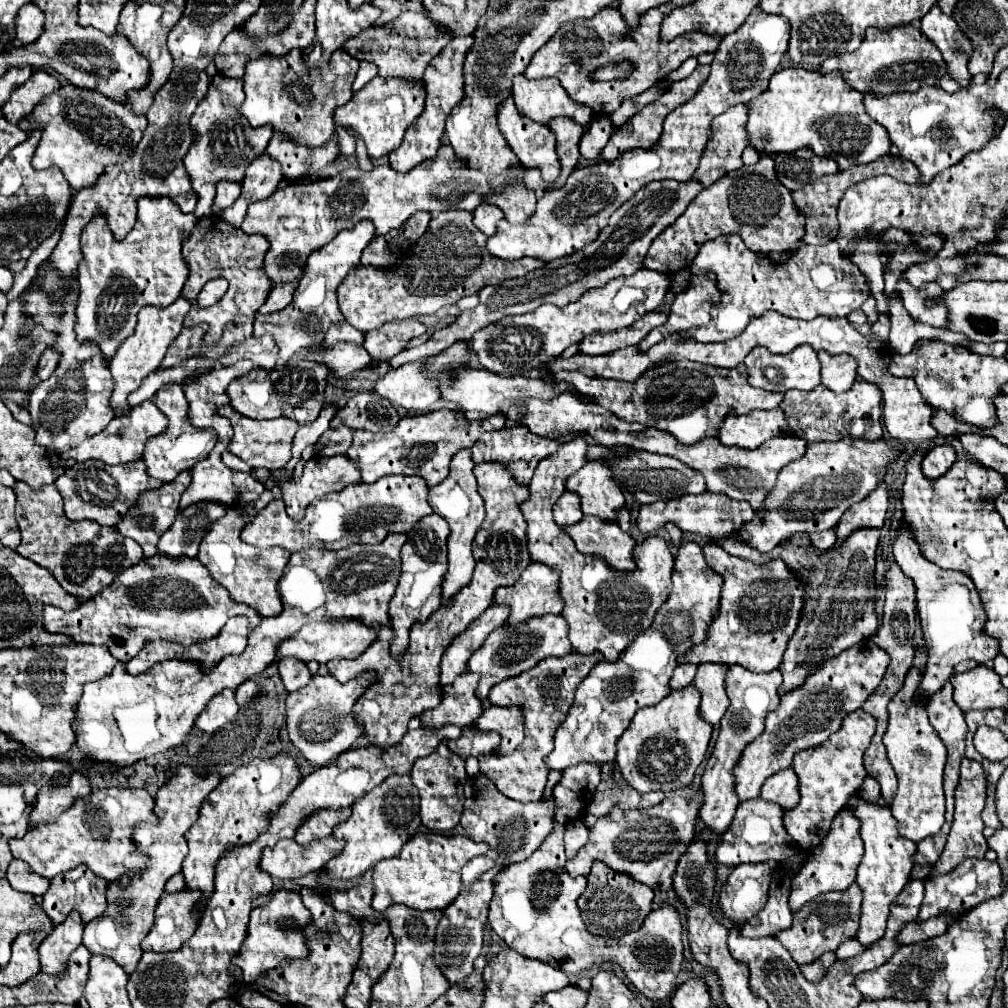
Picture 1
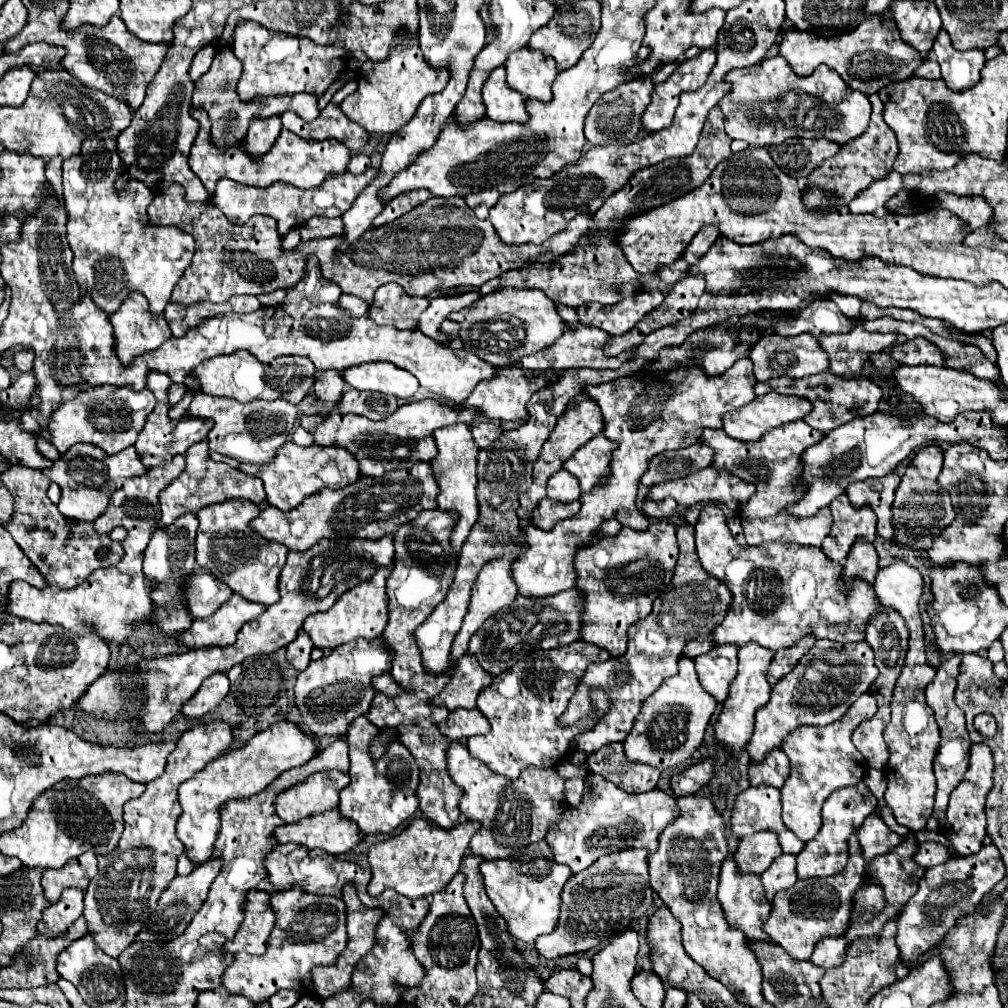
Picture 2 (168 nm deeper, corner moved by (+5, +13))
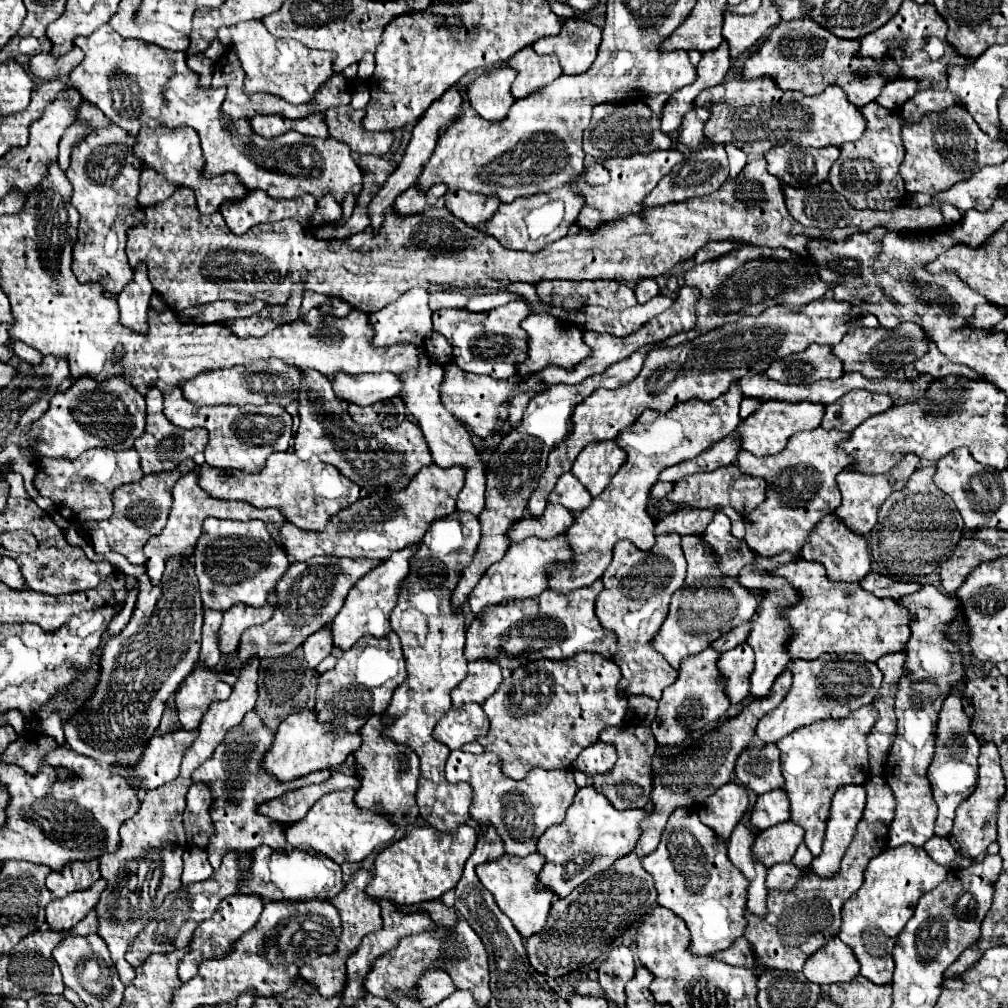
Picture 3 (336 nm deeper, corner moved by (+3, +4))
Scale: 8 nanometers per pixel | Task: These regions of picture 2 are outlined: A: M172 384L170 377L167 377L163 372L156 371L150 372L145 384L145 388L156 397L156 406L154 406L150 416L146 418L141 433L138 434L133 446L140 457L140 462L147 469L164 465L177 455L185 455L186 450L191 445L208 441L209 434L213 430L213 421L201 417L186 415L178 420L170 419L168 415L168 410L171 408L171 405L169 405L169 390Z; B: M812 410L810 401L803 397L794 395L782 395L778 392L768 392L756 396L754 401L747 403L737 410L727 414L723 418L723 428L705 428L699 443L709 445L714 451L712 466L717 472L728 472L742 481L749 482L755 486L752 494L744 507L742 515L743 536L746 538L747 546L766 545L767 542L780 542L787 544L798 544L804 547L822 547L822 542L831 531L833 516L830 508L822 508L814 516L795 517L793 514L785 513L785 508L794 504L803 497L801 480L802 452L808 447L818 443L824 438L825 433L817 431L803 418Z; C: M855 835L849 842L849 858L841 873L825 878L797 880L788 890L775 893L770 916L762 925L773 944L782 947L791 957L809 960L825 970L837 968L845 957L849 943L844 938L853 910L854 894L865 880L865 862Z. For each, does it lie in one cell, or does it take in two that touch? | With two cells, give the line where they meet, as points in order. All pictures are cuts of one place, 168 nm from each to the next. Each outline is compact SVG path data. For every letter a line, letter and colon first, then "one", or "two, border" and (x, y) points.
A: one
B: two, border (802, 420), (791, 420), (770, 428), (753, 441), (742, 441), (733, 438), (723, 428)
C: two, border (843, 936), (823, 937), (814, 946), (809, 959)

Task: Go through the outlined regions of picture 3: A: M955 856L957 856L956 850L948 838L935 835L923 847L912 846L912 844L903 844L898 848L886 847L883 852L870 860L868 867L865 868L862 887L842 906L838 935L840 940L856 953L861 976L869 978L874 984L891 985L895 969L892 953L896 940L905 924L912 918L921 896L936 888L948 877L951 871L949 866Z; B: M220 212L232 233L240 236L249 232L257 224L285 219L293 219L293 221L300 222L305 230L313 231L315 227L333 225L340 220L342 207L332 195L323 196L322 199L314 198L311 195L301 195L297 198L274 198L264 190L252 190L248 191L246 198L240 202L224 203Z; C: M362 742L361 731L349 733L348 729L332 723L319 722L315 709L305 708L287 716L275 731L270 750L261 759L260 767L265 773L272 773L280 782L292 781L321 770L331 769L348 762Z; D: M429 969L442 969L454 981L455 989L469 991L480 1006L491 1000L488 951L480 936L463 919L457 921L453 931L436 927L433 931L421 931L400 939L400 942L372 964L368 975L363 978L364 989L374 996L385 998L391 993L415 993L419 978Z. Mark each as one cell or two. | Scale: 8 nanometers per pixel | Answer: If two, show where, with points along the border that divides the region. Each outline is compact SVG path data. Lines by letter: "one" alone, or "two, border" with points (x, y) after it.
A: two, border (923, 847), (937, 863), (948, 867)
B: one
C: one
D: one

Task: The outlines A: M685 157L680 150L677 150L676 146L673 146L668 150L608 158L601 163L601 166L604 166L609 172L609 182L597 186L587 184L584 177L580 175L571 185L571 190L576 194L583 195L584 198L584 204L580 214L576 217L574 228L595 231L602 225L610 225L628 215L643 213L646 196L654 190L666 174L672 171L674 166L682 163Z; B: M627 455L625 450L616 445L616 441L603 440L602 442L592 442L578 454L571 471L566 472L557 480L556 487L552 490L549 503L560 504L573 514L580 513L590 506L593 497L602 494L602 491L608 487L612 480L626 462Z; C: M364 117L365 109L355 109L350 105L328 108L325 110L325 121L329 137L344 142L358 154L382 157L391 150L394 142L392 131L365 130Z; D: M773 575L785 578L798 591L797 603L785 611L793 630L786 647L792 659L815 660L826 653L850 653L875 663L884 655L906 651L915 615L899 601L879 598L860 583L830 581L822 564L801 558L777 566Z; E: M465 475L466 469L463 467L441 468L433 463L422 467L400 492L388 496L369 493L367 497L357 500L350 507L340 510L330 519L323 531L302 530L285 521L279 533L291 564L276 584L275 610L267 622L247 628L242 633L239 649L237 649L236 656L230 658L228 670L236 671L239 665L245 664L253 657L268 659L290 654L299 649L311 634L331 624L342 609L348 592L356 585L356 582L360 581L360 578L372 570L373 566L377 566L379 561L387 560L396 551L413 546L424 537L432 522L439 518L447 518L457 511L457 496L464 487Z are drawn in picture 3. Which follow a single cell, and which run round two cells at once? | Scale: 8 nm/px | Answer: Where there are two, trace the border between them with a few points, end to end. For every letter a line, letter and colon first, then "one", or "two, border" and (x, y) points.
A: one
B: two, border (571, 470), (574, 477), (593, 496)
C: one
D: one
E: two, border (291, 560), (302, 560), (316, 555), (334, 555), (350, 558), (366, 557), (378, 561)

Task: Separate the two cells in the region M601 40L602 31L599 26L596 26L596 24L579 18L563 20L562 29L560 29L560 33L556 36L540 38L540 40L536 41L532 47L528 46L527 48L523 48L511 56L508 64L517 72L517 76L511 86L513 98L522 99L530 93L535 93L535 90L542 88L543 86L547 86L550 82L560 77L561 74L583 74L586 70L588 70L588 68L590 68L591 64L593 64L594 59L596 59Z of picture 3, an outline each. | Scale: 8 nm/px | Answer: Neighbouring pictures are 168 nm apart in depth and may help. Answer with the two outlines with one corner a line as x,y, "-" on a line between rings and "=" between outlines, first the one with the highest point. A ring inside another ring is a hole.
579,18
563,20
556,36
540,38
531,47
538,55
555,55
563,74
583,74
593,64
602,40
599,26
=
531,46
516,52
508,62
517,76
511,91
515,99
522,99
535,90
547,86
563,74
555,55
538,55

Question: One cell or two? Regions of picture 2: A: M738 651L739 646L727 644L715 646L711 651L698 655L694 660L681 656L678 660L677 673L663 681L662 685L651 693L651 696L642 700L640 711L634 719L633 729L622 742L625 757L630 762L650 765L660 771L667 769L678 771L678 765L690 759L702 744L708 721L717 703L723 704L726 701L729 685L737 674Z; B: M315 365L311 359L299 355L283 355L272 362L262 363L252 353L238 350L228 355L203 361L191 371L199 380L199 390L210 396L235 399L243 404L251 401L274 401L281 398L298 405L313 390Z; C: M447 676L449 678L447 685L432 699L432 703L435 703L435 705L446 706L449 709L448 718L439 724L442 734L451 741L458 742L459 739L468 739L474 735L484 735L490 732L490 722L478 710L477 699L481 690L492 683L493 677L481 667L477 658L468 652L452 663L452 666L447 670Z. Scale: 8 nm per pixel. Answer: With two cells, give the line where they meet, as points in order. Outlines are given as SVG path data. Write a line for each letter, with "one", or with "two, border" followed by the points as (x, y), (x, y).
A: two, border (693, 660), (699, 684), (717, 702)
B: one
C: two, border (476, 708), (455, 708), (449, 711)

